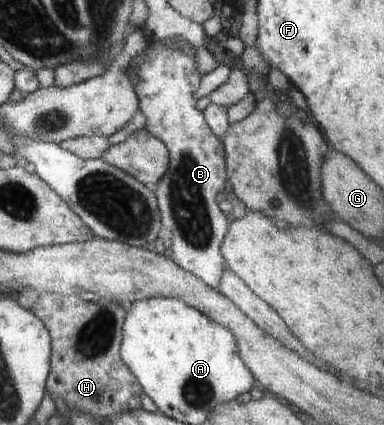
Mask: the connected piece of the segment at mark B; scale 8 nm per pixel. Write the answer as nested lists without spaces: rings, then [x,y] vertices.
[[[158,42],[148,45],[145,56],[139,60],[133,70],[137,78],[137,84],[134,87],[140,104],[140,112],[146,118],[145,128],[149,134],[163,141],[170,154],[169,168],[158,182],[155,194],[162,226],[167,228],[171,234],[173,256],[175,256],[178,267],[195,275],[208,287],[217,290],[216,286],[220,282],[225,266],[225,259],[220,248],[230,225],[225,213],[219,209],[215,198],[219,192],[224,192],[228,176],[223,140],[209,128],[204,114],[197,109],[197,100],[193,97],[202,77],[197,70],[196,56],[182,51],[179,47],[168,47]]]

